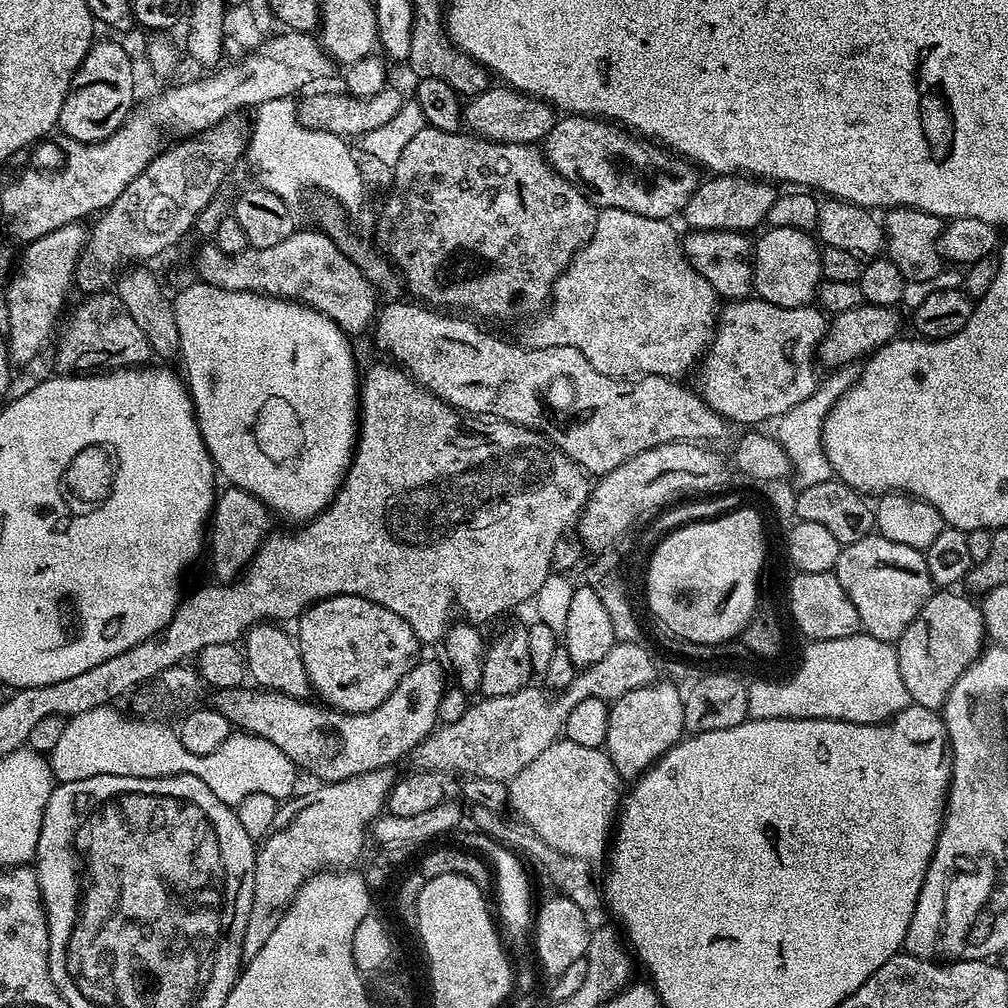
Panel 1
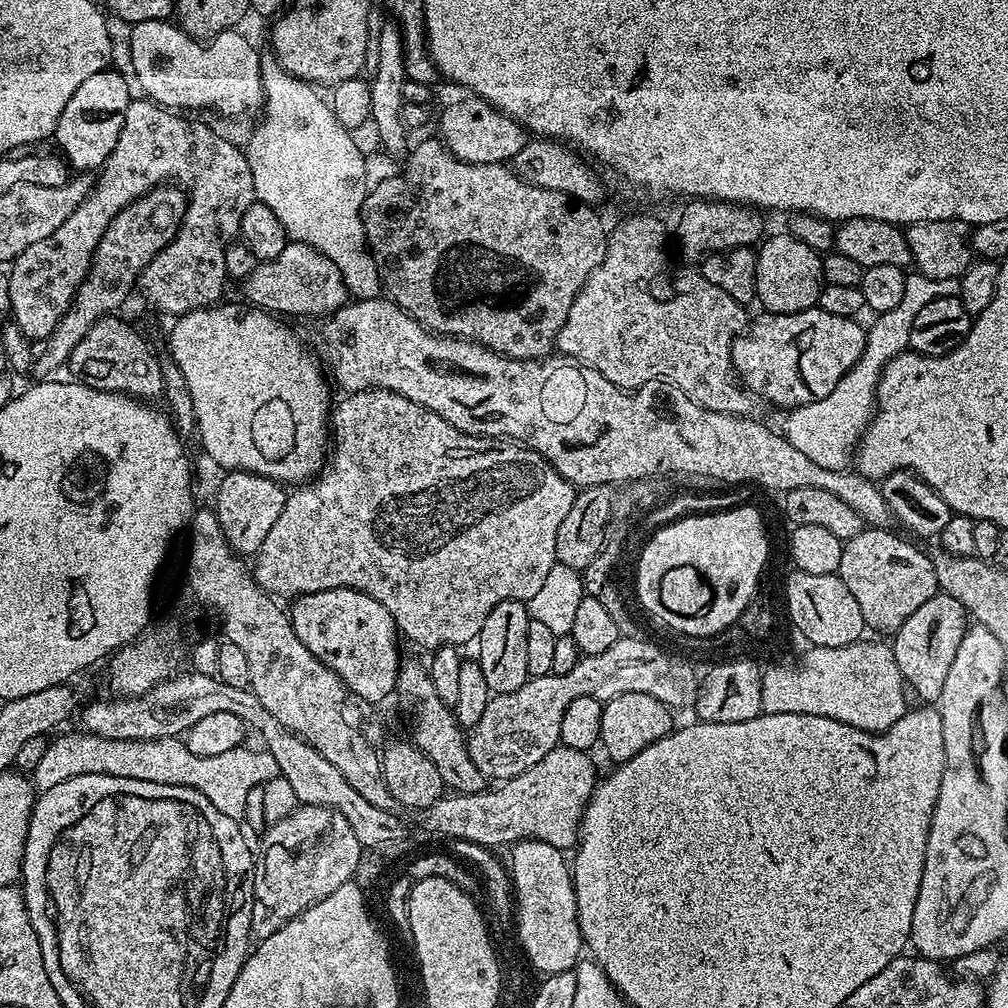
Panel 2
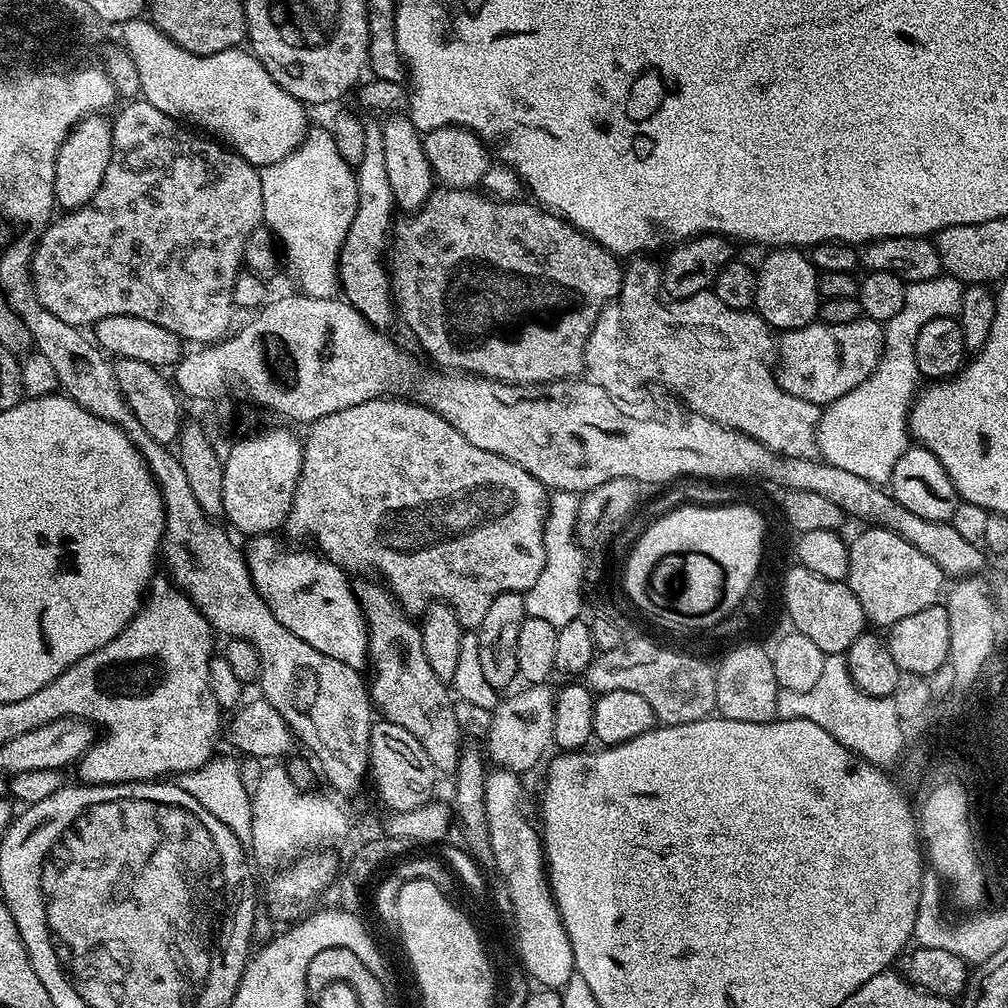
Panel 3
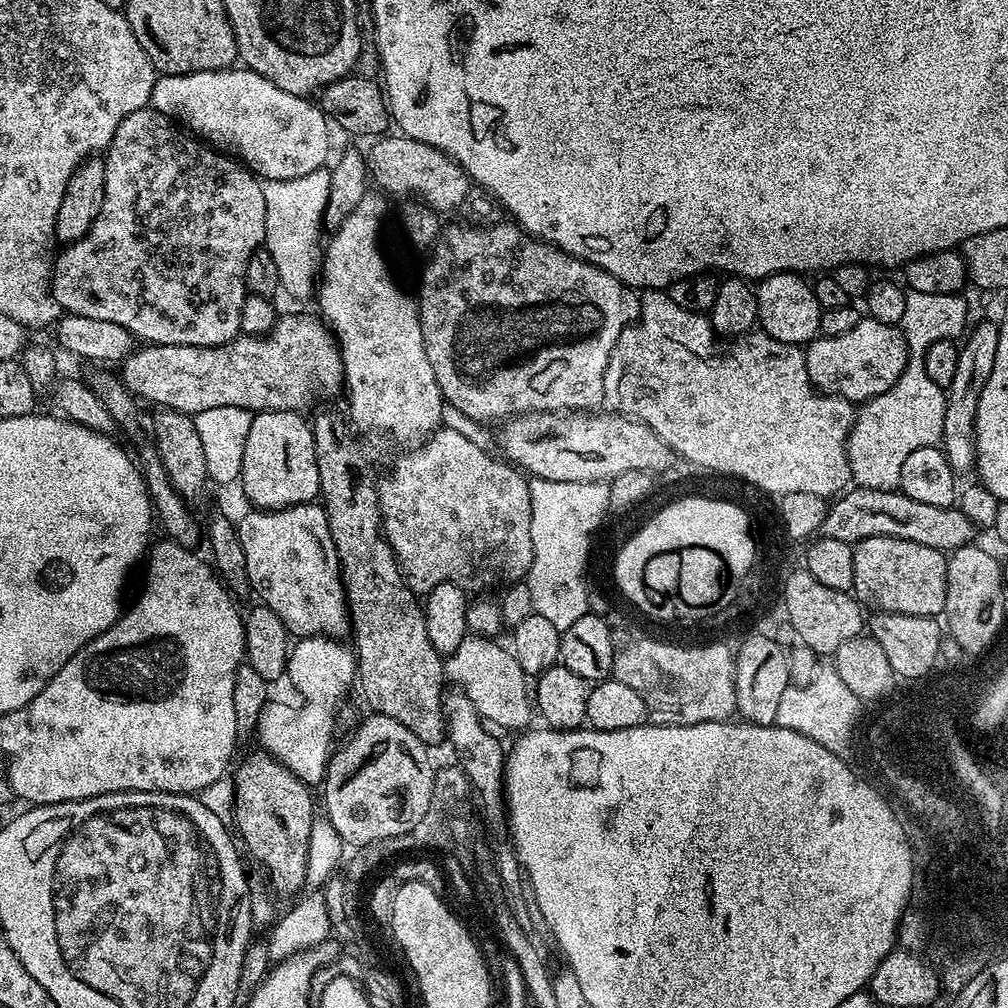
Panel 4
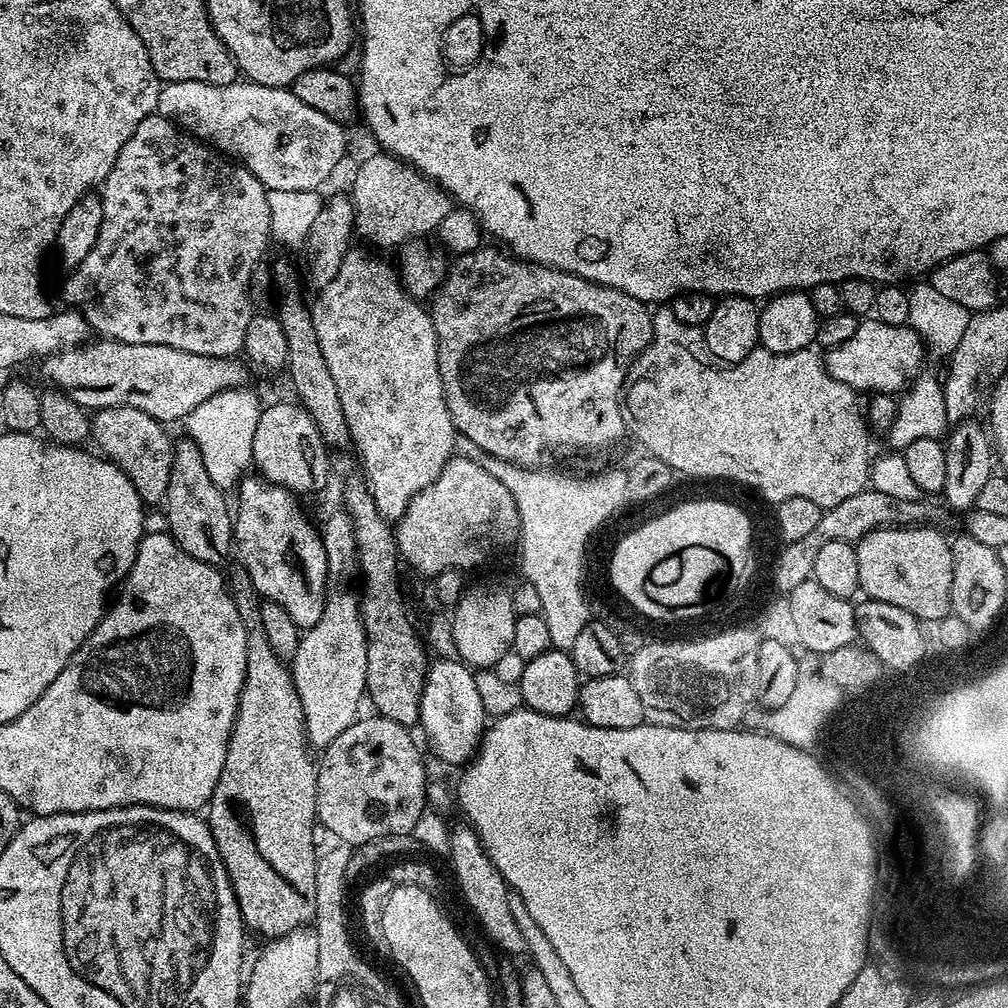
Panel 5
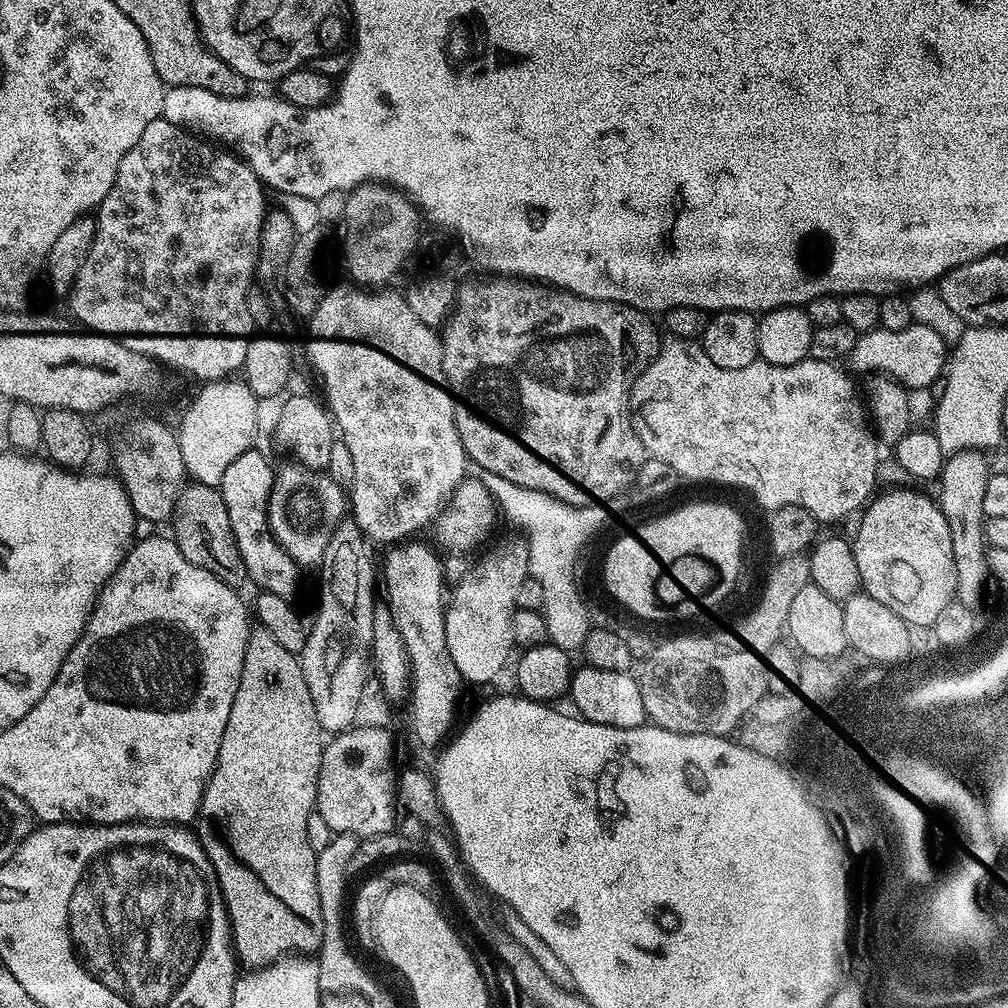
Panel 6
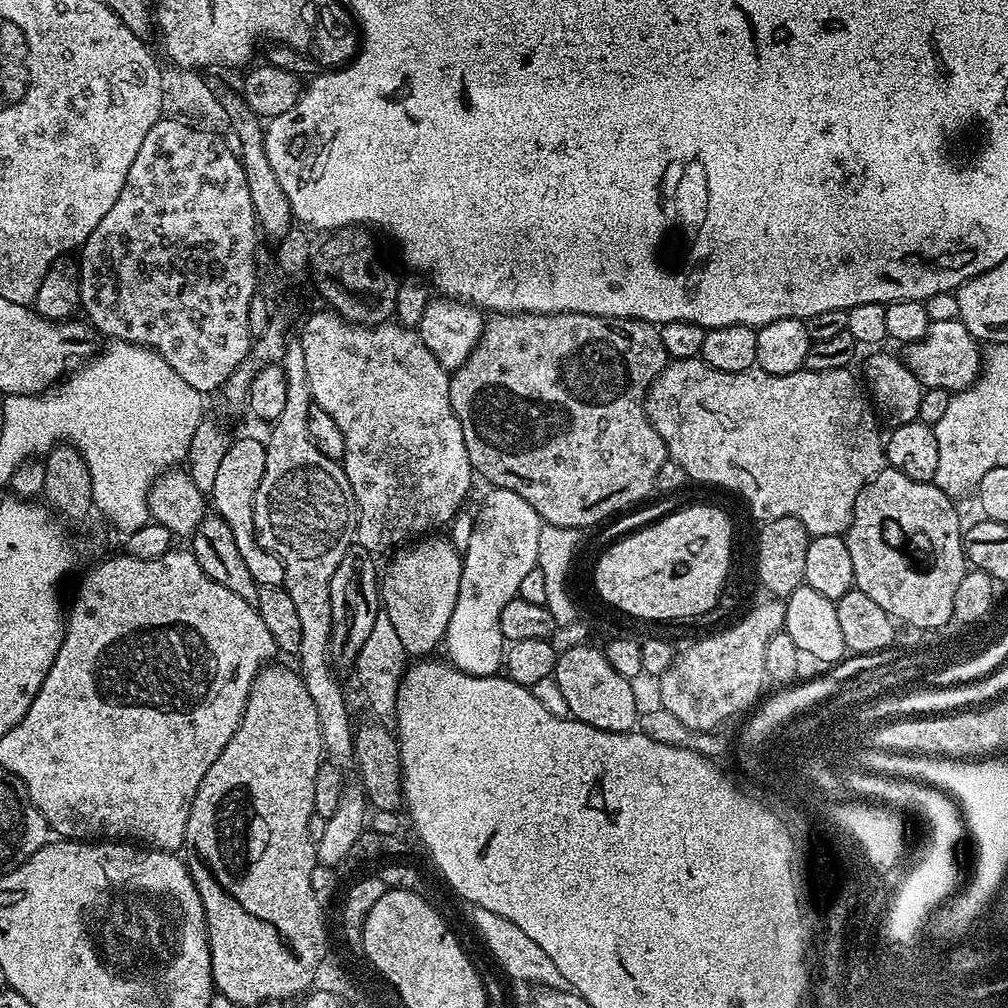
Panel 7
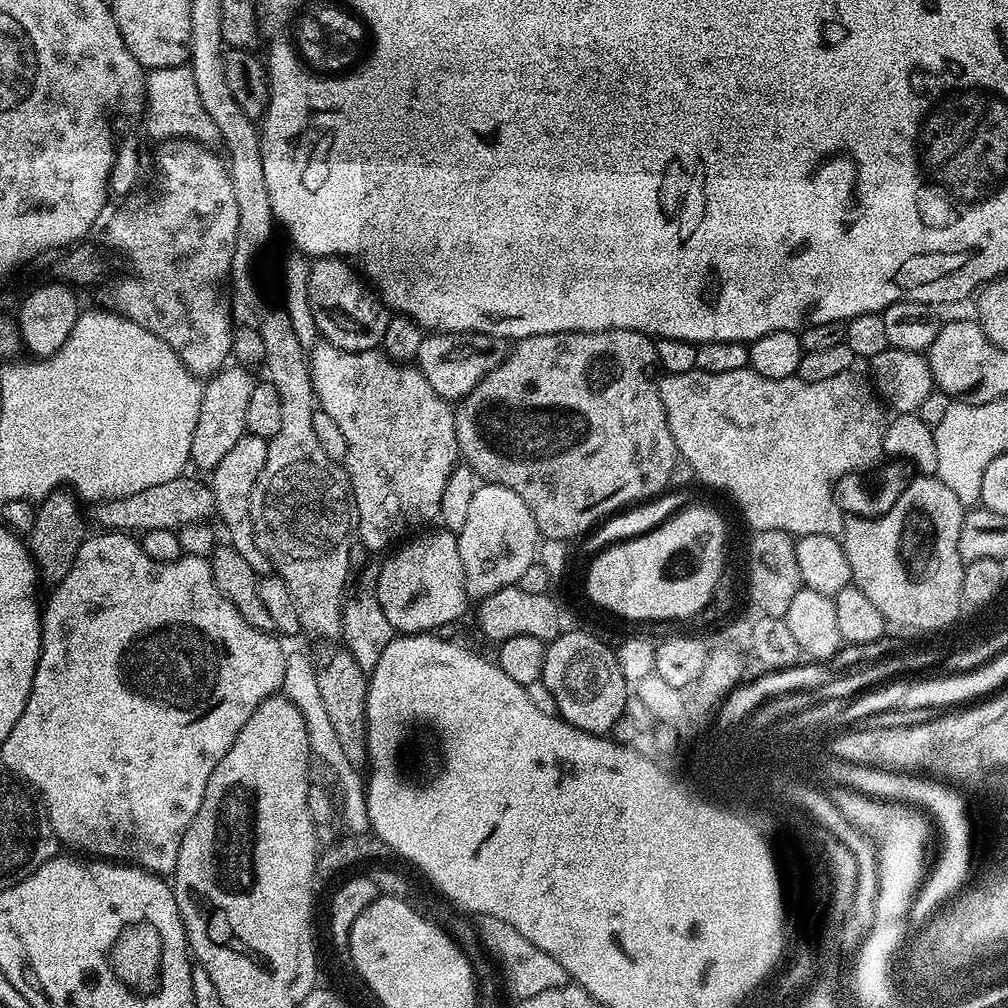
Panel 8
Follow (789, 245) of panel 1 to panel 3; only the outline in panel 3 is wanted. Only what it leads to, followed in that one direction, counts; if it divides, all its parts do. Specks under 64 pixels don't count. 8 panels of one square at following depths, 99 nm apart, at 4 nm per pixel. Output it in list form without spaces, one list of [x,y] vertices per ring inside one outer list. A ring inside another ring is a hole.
[[[779,248],[772,252],[756,272],[755,311],[773,330],[804,328],[817,319],[822,297],[819,292],[818,269],[803,251]]]

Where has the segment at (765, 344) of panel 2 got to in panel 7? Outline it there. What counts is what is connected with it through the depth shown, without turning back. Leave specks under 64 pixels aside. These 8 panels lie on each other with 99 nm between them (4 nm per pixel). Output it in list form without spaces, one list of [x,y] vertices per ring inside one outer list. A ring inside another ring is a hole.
[[[958,318],[950,321],[931,321],[926,334],[922,334],[918,342],[903,349],[902,359],[904,365],[914,374],[914,378],[918,378],[921,388],[941,388],[957,393],[979,379],[982,348]]]

